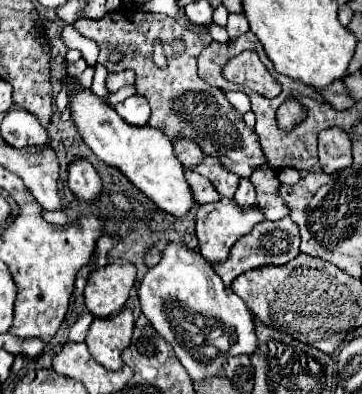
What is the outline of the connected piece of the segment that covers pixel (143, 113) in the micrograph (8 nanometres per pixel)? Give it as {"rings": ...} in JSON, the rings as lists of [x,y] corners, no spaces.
{"rings":[[[133,95],[133,97],[125,99],[123,103],[117,103],[113,109],[129,125],[143,127],[143,125],[149,123],[151,109],[149,109],[149,103],[145,101],[145,97],[141,97],[141,95]]]}

